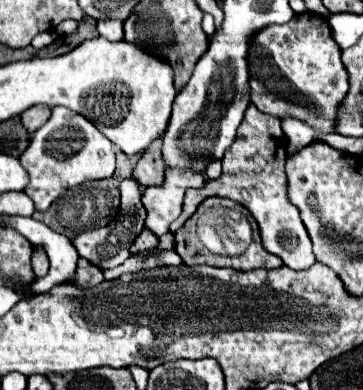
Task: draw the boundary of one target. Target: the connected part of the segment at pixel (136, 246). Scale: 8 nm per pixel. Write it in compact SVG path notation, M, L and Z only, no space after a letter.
M144 229L144 233L140 233L140 237L136 237L136 241L132 243L132 255L142 253L142 251L150 251L156 245L158 245L158 237L152 235L148 229Z

